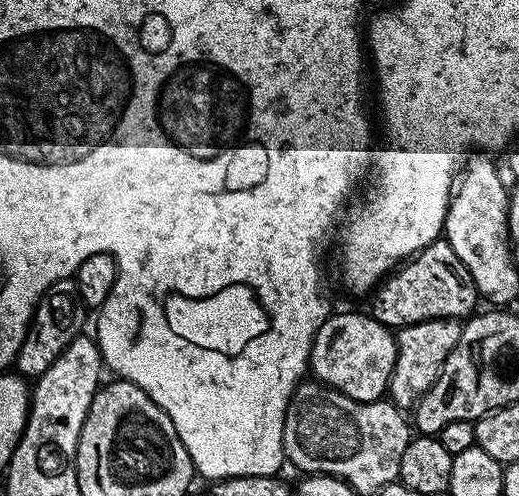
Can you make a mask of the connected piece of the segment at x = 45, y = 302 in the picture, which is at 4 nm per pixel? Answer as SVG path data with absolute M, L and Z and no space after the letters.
M73 277L61 278L46 289L34 309L32 324L26 330L26 339L18 353L17 373L27 380L36 380L44 372L48 372L60 352L64 352L64 348L68 348L68 344L72 344L72 340L76 340L83 333L82 325L86 322L86 314L88 307L82 303L77 281Z

